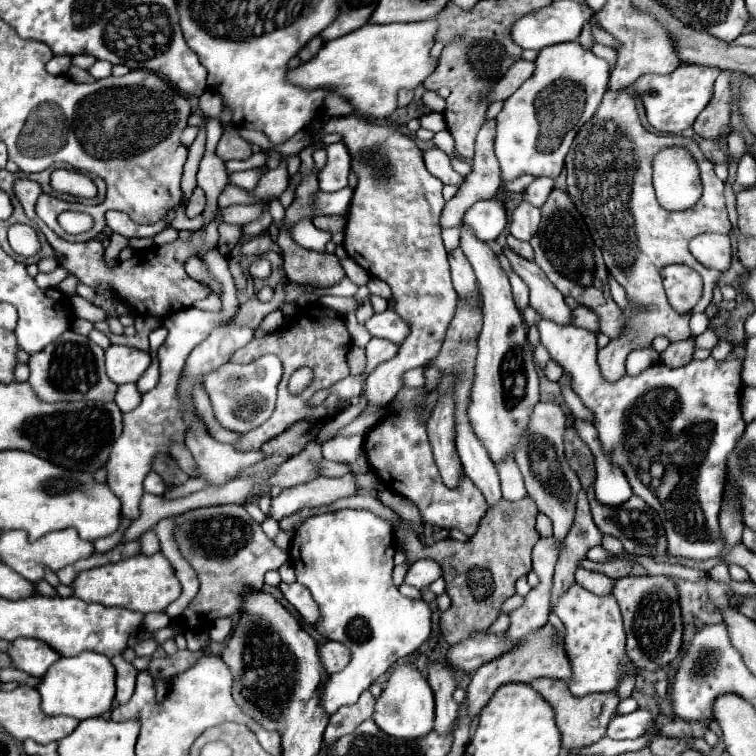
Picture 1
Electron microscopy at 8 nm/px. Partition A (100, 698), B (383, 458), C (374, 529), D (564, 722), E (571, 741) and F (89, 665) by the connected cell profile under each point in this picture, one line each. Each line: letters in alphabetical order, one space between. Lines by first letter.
A F
B
C
D E

